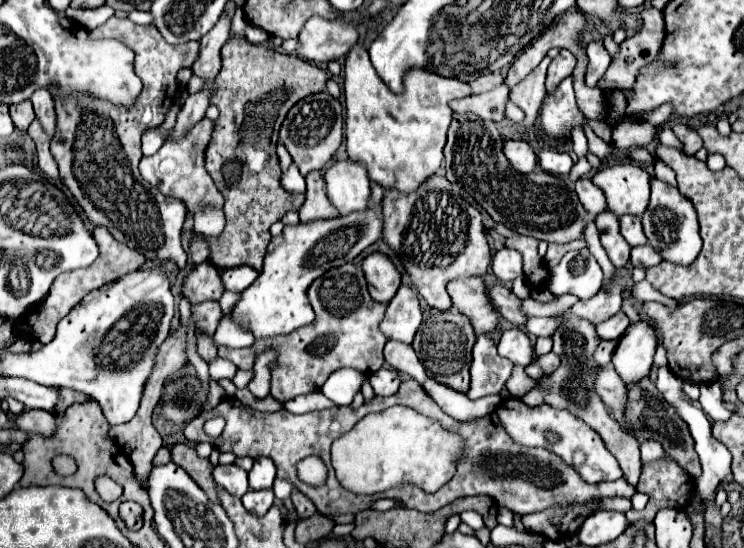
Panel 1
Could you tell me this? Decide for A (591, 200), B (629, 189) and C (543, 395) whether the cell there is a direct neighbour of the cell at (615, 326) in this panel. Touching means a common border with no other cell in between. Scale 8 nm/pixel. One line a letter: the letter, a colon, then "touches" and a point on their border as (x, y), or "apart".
A: apart
B: apart
C: touches (597, 332)

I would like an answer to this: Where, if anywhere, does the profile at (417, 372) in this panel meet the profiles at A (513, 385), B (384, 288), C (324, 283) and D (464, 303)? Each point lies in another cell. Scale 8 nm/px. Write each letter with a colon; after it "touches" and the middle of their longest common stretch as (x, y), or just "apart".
A: apart
B: apart
C: touches (383, 353)
D: apart

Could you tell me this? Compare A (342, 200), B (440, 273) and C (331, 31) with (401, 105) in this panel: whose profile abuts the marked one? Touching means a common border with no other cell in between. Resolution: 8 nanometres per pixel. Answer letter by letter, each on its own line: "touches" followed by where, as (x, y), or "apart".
A: touches (362, 166)
B: touches (412, 191)
C: touches (349, 50)

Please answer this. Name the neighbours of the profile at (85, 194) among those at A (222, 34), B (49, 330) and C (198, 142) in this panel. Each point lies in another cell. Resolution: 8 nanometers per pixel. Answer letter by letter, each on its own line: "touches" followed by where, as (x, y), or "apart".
A: touches (197, 54)
B: touches (123, 242)
C: touches (159, 189)

